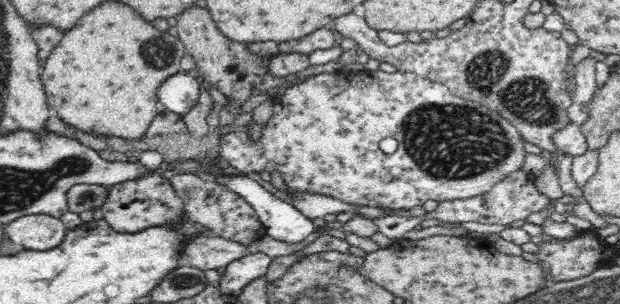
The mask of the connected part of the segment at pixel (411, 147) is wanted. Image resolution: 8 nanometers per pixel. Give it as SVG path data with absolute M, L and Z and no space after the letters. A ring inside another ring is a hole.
M348 67L341 68L334 73L313 74L302 83L295 84L281 95L275 95L272 99L273 115L260 127L258 138L253 138L249 132L249 127L253 125L253 119L249 120L244 126L230 133L220 134L218 153L225 163L229 163L230 169L244 174L270 173L275 171L281 175L289 190L300 191L300 193L314 193L315 195L326 195L334 197L339 201L344 201L355 207L378 207L382 211L399 211L399 209L413 209L421 207L425 201L443 201L450 199L465 199L473 196L489 193L490 187L502 180L503 176L515 170L522 169L522 163L526 151L521 142L522 135L512 123L509 123L502 115L491 111L484 104L469 101L465 98L453 95L448 86L425 78L421 78L413 72L393 71L392 73L382 70L361 70L353 72ZM386 137L393 137L398 146L395 152L385 154L379 148L379 142Z

